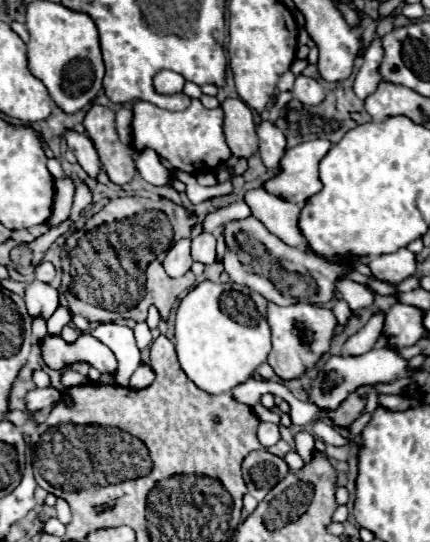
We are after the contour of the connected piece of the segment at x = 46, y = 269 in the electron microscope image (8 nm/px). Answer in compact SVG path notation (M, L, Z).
M41 262L37 268L35 268L35 278L41 280L41 282L51 282L55 278L55 268L51 262Z

